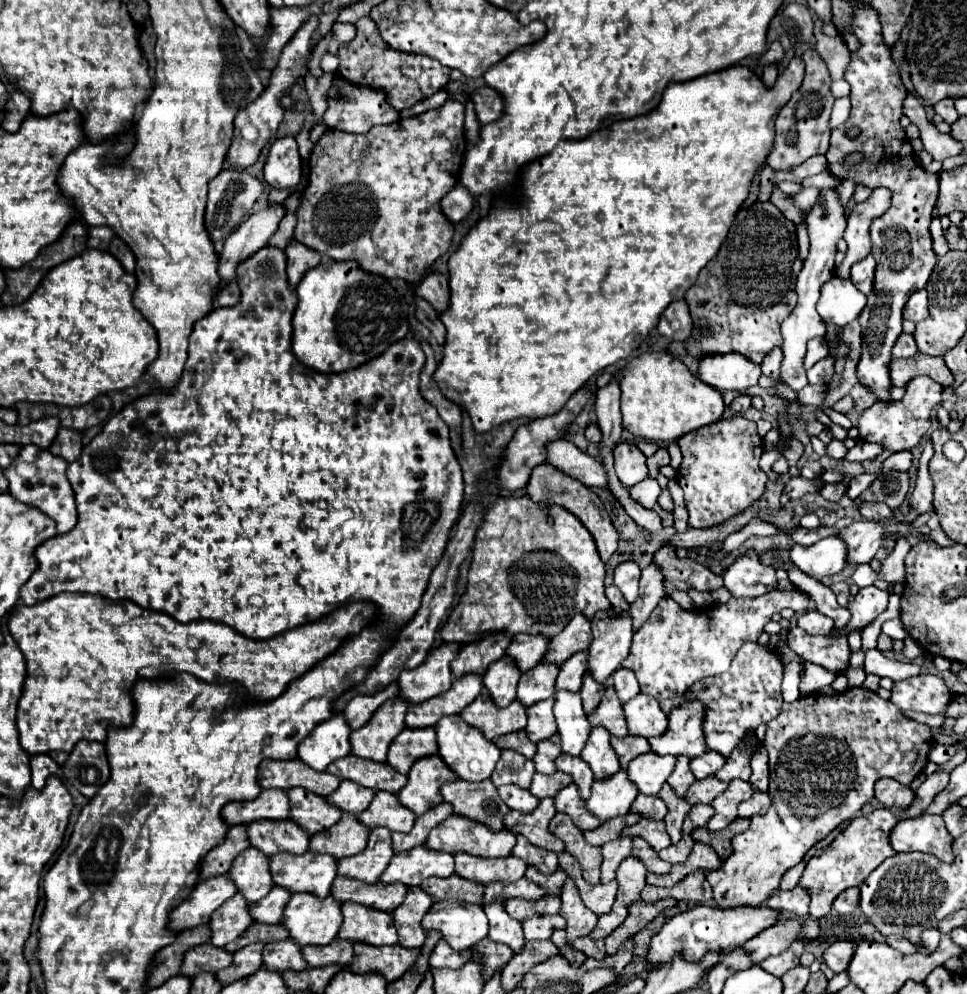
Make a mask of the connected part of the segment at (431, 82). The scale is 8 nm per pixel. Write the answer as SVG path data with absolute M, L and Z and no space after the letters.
M364 16L356 22L356 38L342 44L338 50L340 66L338 72L342 80L352 82L354 86L366 86L372 90L382 90L386 96L386 102L394 110L406 110L414 106L420 100L430 98L438 90L446 88L450 80L450 68L442 66L440 62L422 56L422 54L410 54L410 52L400 52L388 46L384 38L380 38L376 22L372 22L370 16Z

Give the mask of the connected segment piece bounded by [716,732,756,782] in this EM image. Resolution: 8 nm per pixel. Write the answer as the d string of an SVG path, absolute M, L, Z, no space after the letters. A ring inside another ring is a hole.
M746 734L742 738L742 746L734 748L732 754L726 758L726 764L716 772L716 778L730 782L734 778L748 780L750 778L750 754L754 750L754 734Z

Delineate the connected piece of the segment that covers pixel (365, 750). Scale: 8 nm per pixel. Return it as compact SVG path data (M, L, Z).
M398 696L384 702L368 724L352 732L352 754L384 762L390 742L406 728L404 714L408 710L408 704L408 700Z

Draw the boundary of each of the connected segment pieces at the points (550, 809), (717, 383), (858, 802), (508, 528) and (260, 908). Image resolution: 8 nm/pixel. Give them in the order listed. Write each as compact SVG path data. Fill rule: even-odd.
M544 798L544 800L540 800L540 804L534 812L510 810L504 816L504 826L508 830L512 830L514 834L524 834L534 846L540 846L540 848L546 848L552 852L562 852L564 842L548 830L548 822L552 820L554 814L556 814L554 798Z
M716 354L712 358L702 358L698 372L700 380L716 390L736 390L742 394L756 386L760 376L758 364L740 354Z
M848 688L834 696L804 696L792 704L782 704L778 718L768 722L764 748L770 756L770 788L772 800L780 800L780 814L772 804L766 814L750 818L750 828L732 838L732 854L720 868L708 872L708 882L714 892L718 908L762 906L780 884L784 872L796 866L804 854L838 824L852 820L860 814L862 804L872 800L876 780L892 778L900 784L910 784L926 766L928 750L932 744L932 730L926 724L908 720L902 710L882 700L876 692L866 688Z
M528 494L502 496L486 510L484 522L476 532L466 590L448 616L448 622L440 630L442 640L466 644L478 634L494 630L510 636L524 632L554 638L564 630L574 614L582 612L588 618L594 618L598 610L610 610L610 600L604 594L604 576L604 562L596 554L592 536L588 534L586 526L578 522L578 518L564 506L534 502Z
M274 886L260 902L250 904L250 914L256 922L280 922L284 906L288 904L292 892L282 886Z

